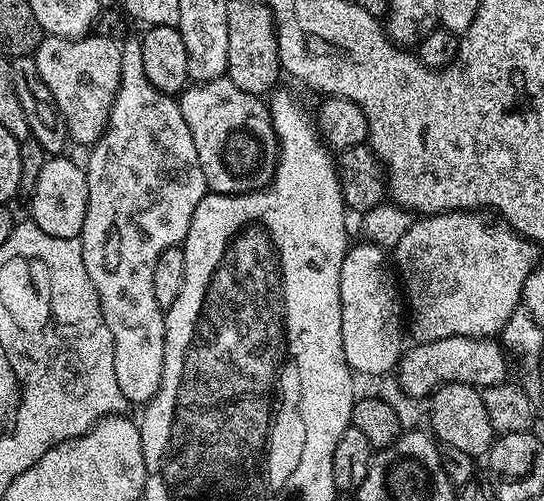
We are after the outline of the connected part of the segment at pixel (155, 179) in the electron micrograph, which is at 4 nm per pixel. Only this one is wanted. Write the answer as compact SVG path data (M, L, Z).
M123 40L120 45L120 83L106 130L89 150L90 158L84 161L88 207L80 240L84 271L88 271L88 279L92 279L100 299L104 323L108 323L108 331L112 331L116 383L120 383L120 391L124 391L131 406L142 407L156 395L164 371L166 314L160 303L156 303L152 291L152 271L164 251L177 249L185 242L192 227L192 215L208 190L204 171L200 171L196 143L192 143L192 131L188 131L188 123L184 123L177 100L171 94L156 91L156 87L148 83L144 59L140 56L142 42L130 40Z

